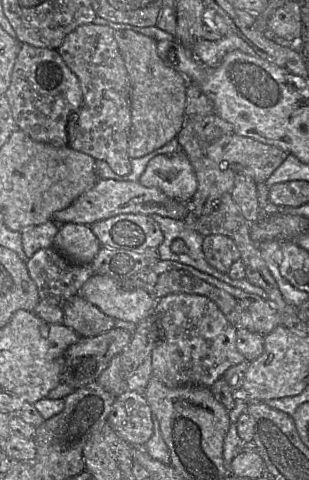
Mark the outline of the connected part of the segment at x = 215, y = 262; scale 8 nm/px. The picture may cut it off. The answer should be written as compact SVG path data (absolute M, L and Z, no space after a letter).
M223 235L205 236L202 244L206 262L220 273L228 274L241 254L232 239Z

